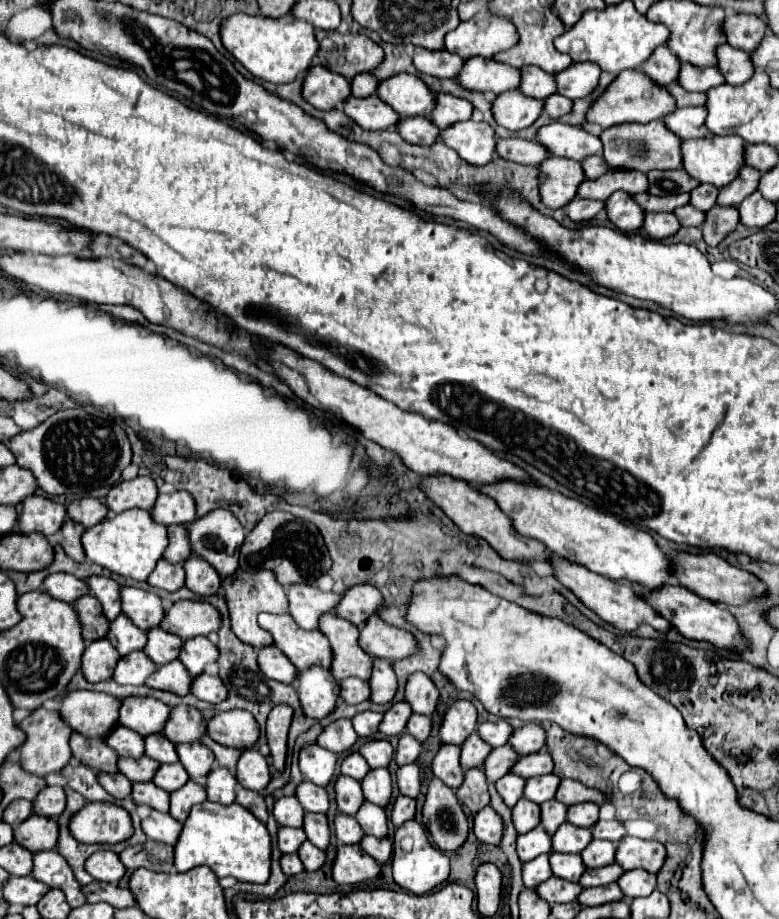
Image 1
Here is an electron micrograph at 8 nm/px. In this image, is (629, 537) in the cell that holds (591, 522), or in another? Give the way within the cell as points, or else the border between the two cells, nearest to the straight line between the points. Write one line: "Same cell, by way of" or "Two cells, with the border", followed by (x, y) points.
Same cell, by way of (612, 527)

